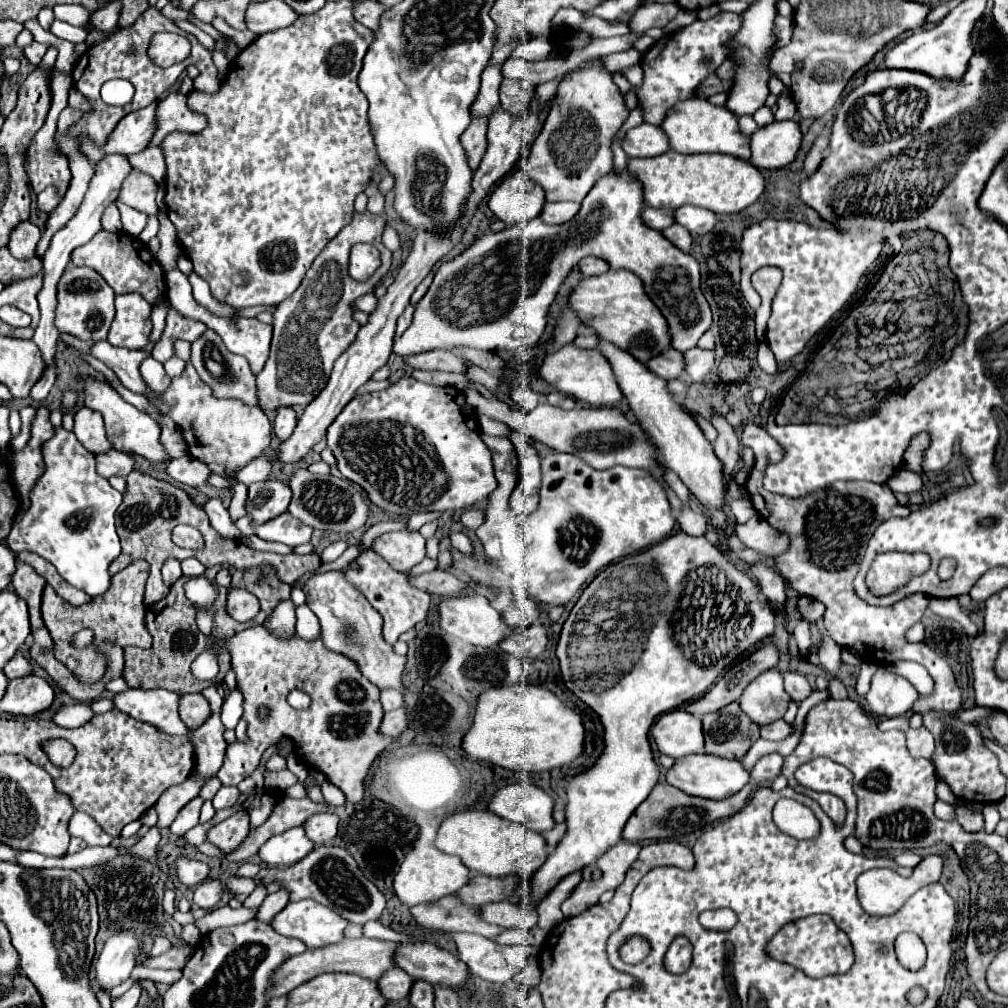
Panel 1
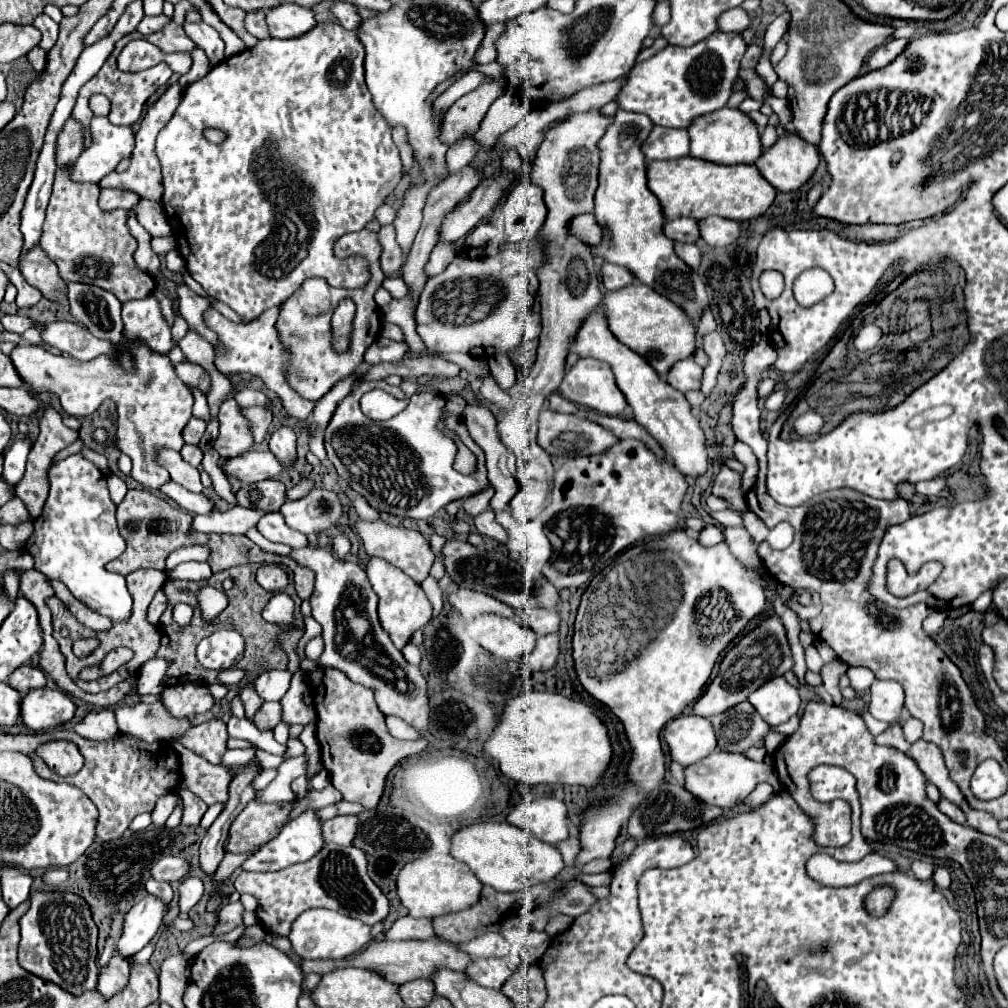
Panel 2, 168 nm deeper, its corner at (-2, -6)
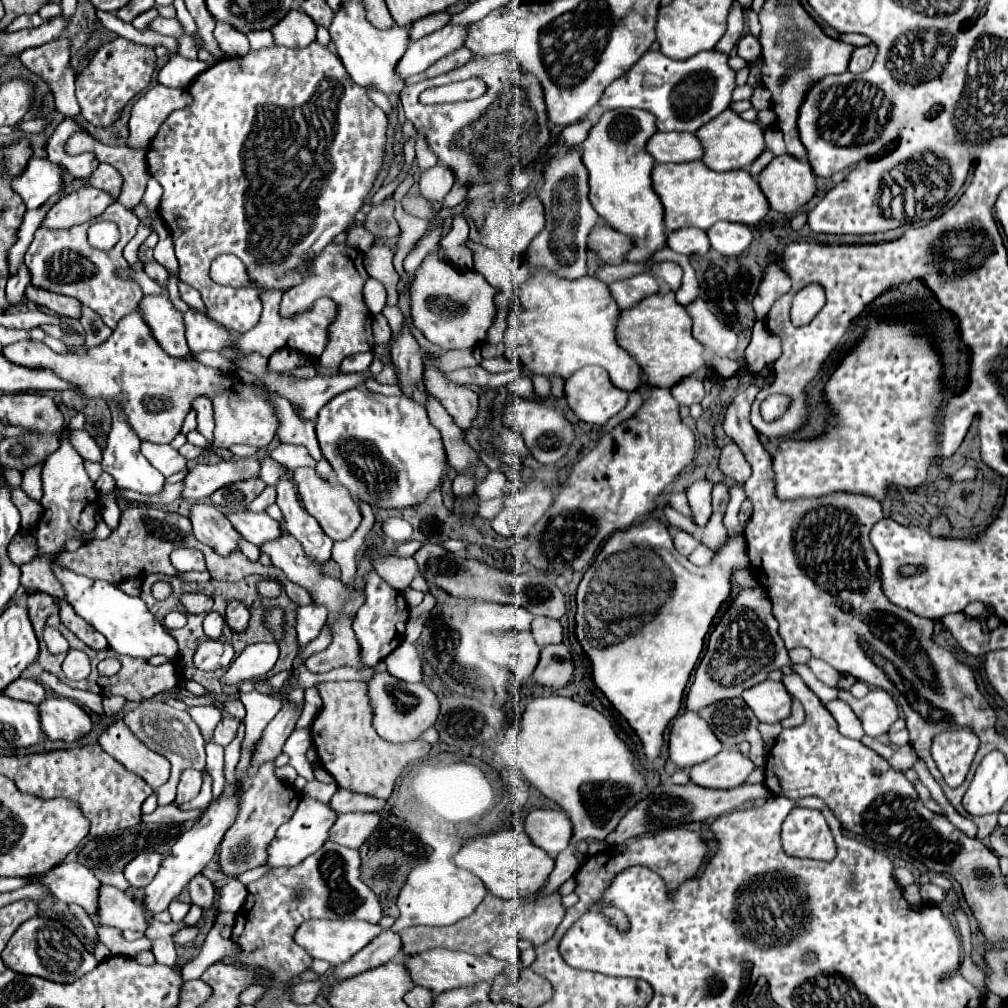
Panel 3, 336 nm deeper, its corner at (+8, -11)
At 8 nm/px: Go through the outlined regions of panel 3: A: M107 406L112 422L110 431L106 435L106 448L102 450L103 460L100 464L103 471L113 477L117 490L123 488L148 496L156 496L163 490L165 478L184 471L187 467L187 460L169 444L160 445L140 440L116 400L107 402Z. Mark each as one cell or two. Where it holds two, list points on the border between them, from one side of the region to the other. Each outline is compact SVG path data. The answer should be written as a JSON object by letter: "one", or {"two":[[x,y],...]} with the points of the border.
{"A":{"two":[[142,440],[139,444],[140,452],[165,477]]}}

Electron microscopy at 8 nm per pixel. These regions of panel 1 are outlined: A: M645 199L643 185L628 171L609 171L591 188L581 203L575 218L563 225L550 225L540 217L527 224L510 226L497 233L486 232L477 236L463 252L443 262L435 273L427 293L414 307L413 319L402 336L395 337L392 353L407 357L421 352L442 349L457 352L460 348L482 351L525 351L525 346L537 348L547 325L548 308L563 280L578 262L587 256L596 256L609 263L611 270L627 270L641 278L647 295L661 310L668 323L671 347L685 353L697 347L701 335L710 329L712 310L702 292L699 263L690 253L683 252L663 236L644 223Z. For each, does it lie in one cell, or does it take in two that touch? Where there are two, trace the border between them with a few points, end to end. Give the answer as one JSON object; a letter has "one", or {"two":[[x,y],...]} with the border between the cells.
{"A":"one"}

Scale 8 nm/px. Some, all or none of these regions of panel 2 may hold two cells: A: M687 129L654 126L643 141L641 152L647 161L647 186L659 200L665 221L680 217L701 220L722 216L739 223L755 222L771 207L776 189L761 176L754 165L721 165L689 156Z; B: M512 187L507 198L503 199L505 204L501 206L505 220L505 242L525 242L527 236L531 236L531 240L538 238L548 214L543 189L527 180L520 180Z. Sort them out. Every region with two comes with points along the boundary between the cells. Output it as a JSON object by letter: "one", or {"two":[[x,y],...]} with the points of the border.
{"A":{"two":[[688,155],[667,159],[647,162]]},"B":"one"}

